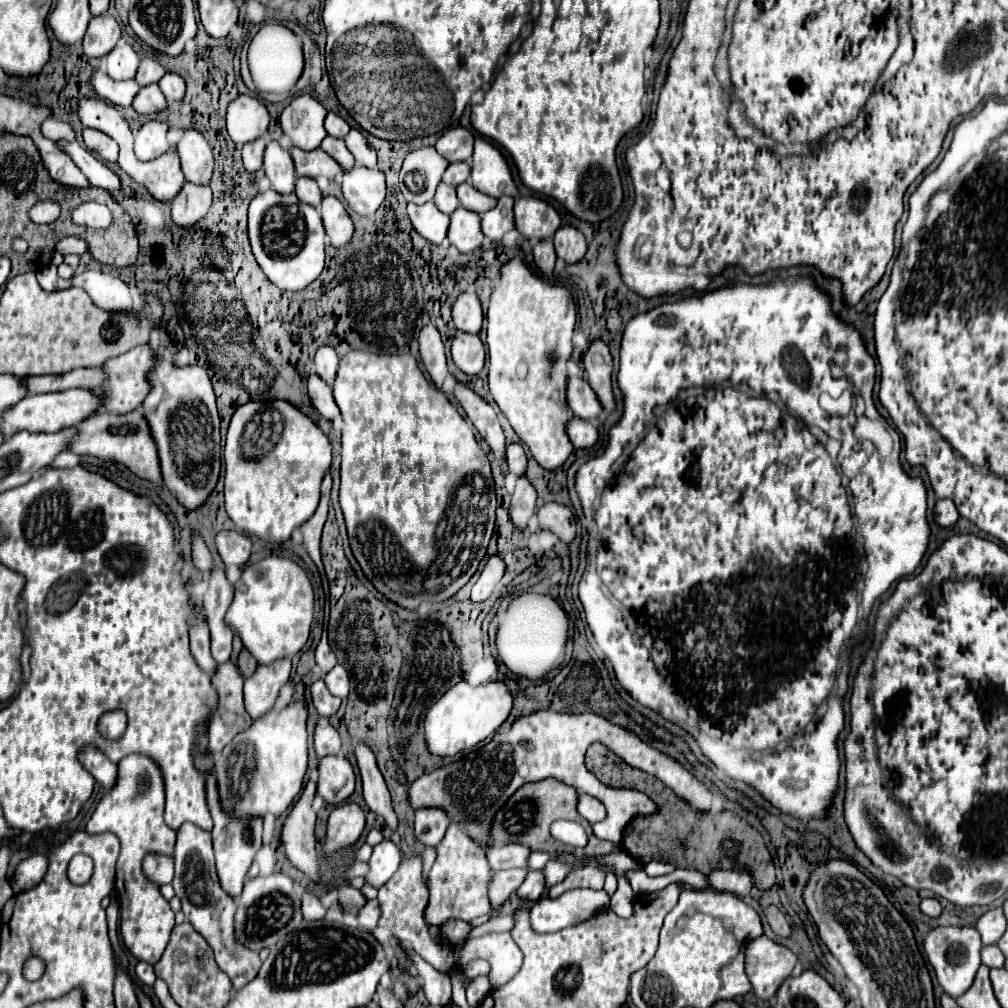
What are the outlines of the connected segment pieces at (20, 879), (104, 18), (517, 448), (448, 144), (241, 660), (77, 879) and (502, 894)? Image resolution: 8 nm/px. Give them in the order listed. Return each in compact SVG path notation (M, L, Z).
M36 855L36 857L28 857L20 861L20 865L14 871L14 881L12 881L14 893L28 891L36 883L40 883L40 879L46 875L46 869L48 869L48 857L44 855Z
M104 13L90 19L82 47L88 57L106 57L114 49L118 39L120 39L118 21L112 15Z
M520 443L508 445L508 449L506 449L506 459L508 459L508 469L510 469L510 473L514 473L516 477L520 477L520 475L526 473L528 459L526 459L524 447L522 447Z
M456 127L450 129L448 133L444 133L436 143L436 151L446 157L450 163L454 161L468 161L472 157L472 143L474 137L470 131L466 131L464 127Z
M242 649L242 653L240 653L240 657L238 657L238 669L240 669L240 673L242 673L242 677L244 679L248 679L254 671L256 671L256 661L252 659L252 655L248 655L248 651L244 651Z
M76 855L68 867L68 879L74 885L84 885L92 877L92 859L88 855Z
M523 869L522 871L502 871L502 873L496 873L490 883L488 883L488 895L490 895L490 903L496 907L500 903L506 901L506 897L510 893L514 893L522 881L524 881L526 875L528 874L528 869Z

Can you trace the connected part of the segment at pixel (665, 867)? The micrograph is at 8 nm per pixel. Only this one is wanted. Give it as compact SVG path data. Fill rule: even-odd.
M636 861L640 867L642 867L642 871L648 875L648 877L658 877L658 875L668 875L668 873L672 873L676 867L672 867L672 863L664 863L664 861L648 861L648 863L644 863L644 861Z

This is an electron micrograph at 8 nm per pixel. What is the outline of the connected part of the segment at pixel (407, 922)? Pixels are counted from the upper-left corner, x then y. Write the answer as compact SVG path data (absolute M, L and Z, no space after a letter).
M412 857L412 859L406 859L400 863L398 871L390 877L390 881L378 889L378 903L380 903L382 915L380 915L378 926L372 934L385 948L395 948L393 939L396 935L404 945L412 945L414 951L424 961L428 961L436 971L440 971L440 973L450 971L450 967L454 965L454 951L446 949L444 945L434 943L428 935L428 927L424 921L424 909L428 903L428 889L422 881L422 859L420 857Z

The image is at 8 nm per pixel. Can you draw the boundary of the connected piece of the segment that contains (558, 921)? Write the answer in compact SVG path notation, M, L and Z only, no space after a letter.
M570 889L556 899L538 899L530 909L534 931L554 933L578 923L588 921L592 915L610 907L606 891Z

